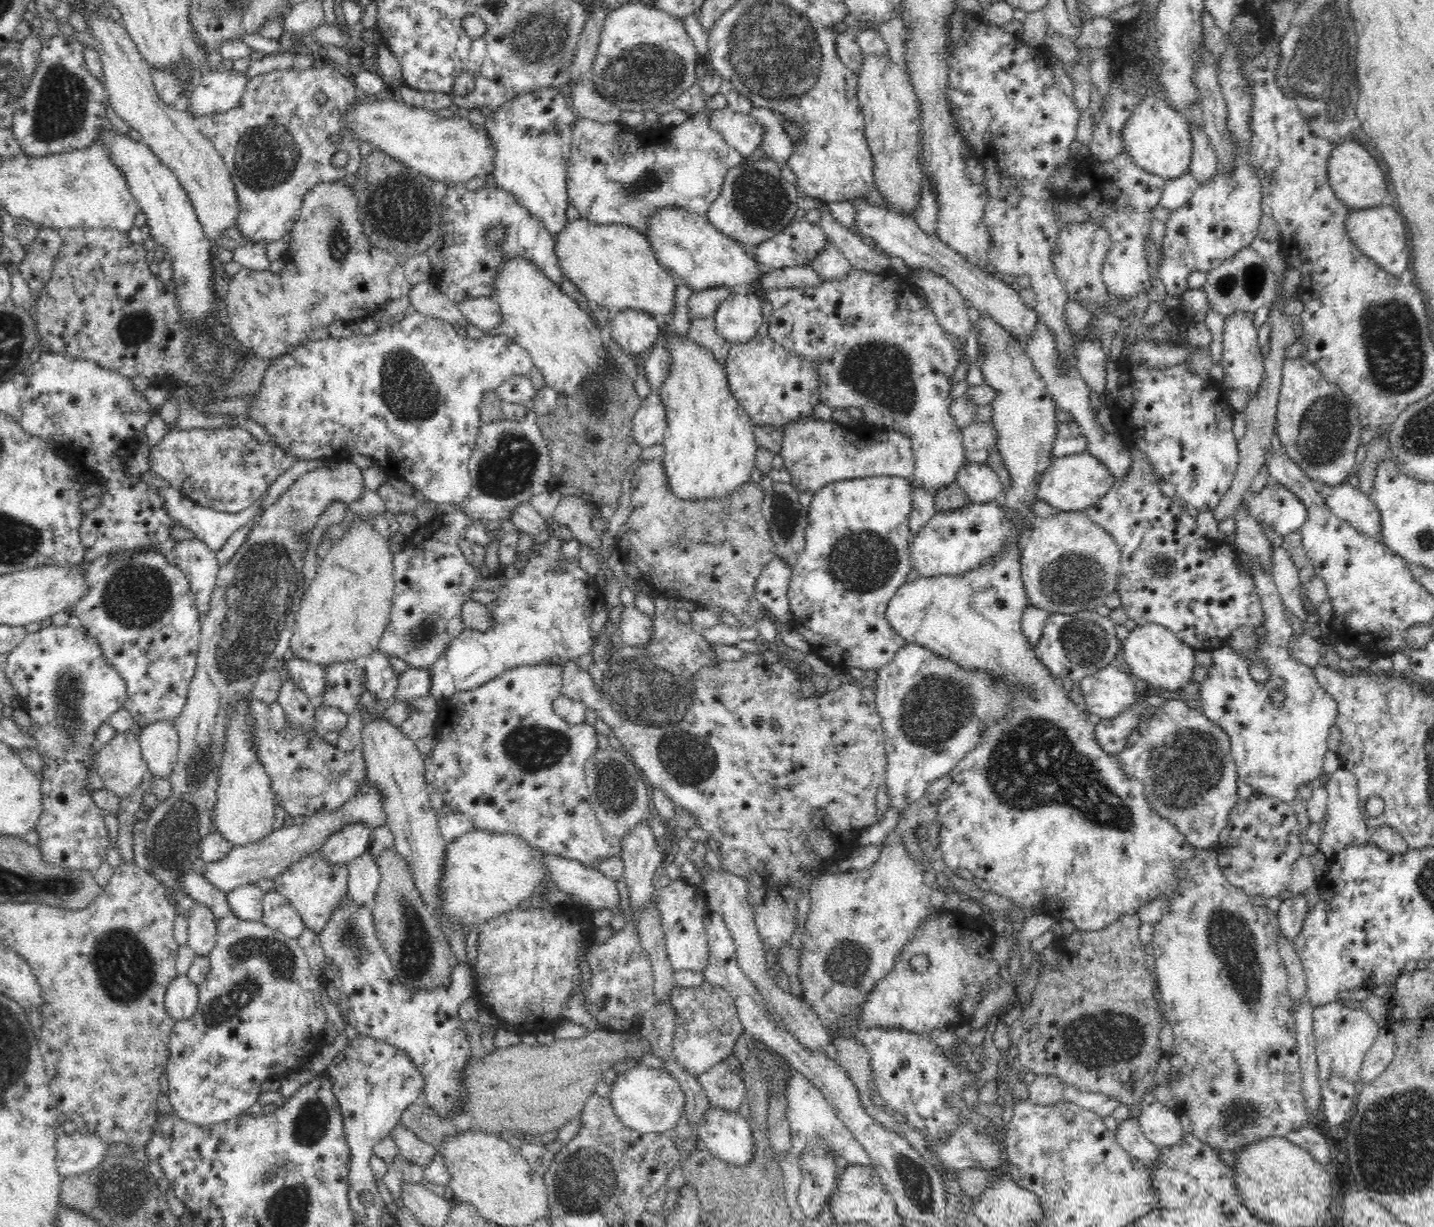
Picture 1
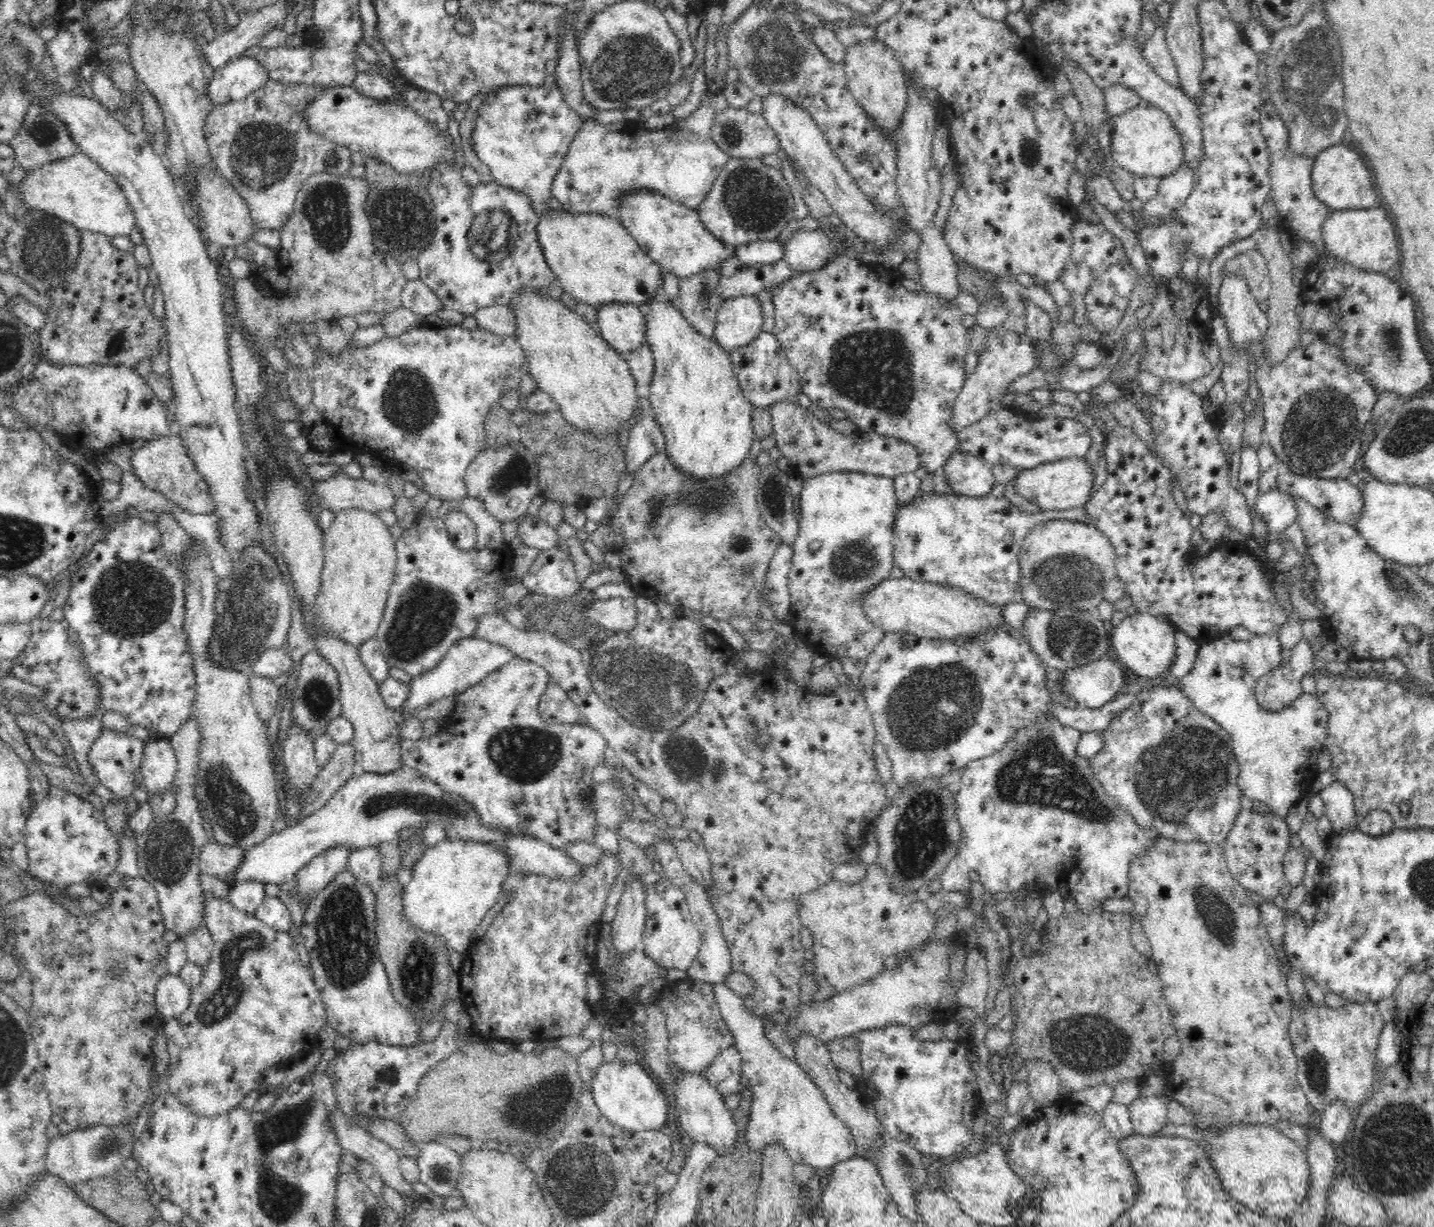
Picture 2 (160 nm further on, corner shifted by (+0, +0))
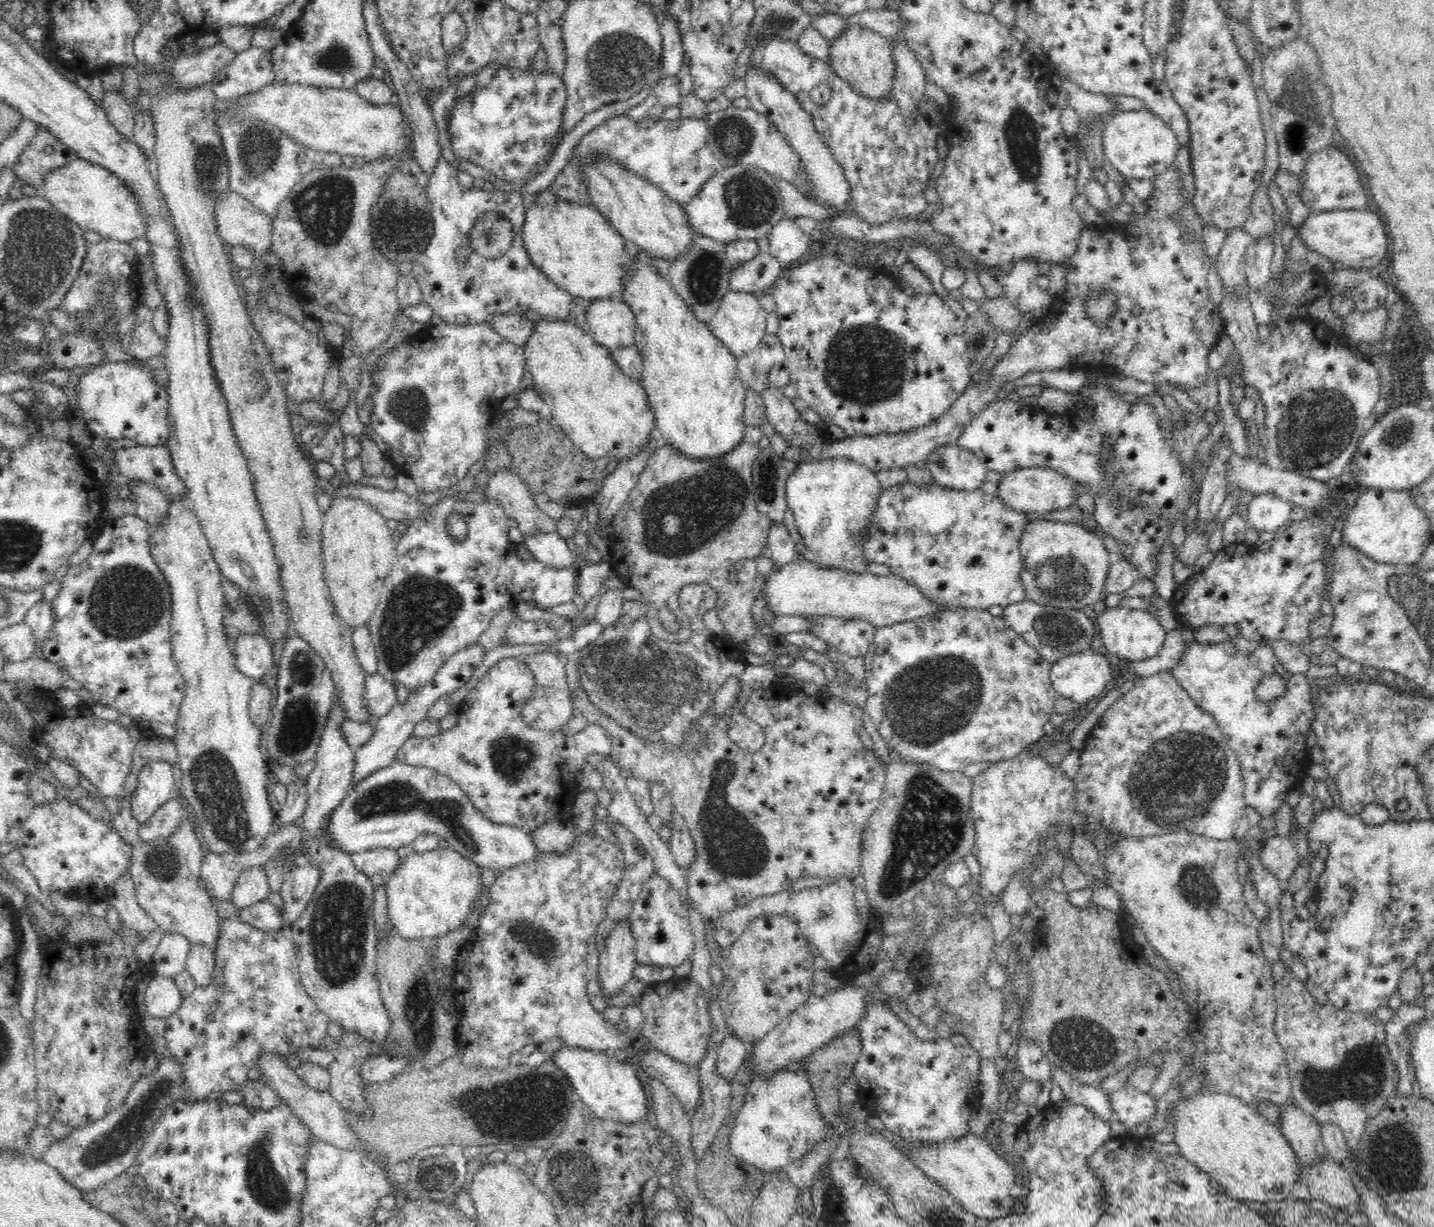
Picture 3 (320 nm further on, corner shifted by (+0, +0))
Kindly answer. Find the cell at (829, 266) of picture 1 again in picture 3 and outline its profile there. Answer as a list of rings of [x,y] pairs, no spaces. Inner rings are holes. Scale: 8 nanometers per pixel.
[[[782,218],[780,222],[767,234],[767,240],[770,247],[770,254],[775,256],[785,267],[795,266],[802,261],[802,256],[808,252],[810,242],[814,241],[810,235],[802,233],[799,226],[792,220]]]

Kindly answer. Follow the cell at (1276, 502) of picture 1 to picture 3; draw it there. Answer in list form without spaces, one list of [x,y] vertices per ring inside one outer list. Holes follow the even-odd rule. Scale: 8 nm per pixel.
[[[1268,494],[1256,495],[1248,504],[1247,524],[1258,533],[1277,534],[1290,520],[1294,506],[1287,501]]]

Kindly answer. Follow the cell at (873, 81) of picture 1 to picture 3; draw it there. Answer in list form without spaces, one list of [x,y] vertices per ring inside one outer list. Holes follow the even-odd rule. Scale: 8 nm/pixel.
[[[849,24],[829,46],[829,65],[859,96],[881,99],[892,95],[896,63],[889,39],[877,32]]]

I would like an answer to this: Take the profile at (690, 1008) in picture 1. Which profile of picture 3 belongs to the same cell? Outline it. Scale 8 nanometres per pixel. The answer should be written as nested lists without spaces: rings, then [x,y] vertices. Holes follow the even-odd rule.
[[[674,977],[664,983],[649,984],[639,1002],[644,1017],[642,1036],[656,1051],[687,1065],[701,1061],[710,1044],[711,1018],[706,991],[688,977]]]

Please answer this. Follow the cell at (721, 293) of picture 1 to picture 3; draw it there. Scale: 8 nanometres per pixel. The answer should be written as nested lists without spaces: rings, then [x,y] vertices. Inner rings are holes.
[[[760,251],[754,258],[735,265],[729,278],[730,291],[753,294],[770,291],[785,268],[775,256]]]

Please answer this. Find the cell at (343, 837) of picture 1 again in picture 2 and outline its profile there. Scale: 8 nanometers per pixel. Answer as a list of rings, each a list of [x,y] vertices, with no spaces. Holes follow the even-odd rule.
[[[336,846],[313,858],[295,872],[295,892],[301,896],[319,893],[339,872],[347,869],[351,852],[343,846]]]

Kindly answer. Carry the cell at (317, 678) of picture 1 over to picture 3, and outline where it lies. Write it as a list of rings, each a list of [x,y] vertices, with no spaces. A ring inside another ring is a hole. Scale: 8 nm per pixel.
[[[239,634],[232,653],[238,670],[254,682],[260,680],[264,674],[268,674],[274,662],[272,643],[263,634]]]

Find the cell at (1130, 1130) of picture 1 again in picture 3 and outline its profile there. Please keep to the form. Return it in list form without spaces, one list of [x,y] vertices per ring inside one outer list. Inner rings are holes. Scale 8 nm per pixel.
[[[1056,1065],[1051,1070],[1051,1082],[1055,1082],[1063,1090],[1066,1099],[1074,1104],[1088,1107],[1098,1118],[1109,1122],[1110,1118],[1116,1118],[1112,1110],[1109,1098],[1104,1094],[1101,1086],[1089,1086],[1078,1082],[1069,1072]]]

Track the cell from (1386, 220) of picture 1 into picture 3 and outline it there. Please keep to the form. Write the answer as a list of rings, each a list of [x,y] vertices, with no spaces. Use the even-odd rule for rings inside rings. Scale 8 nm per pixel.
[[[1368,208],[1324,211],[1313,213],[1297,228],[1297,237],[1304,246],[1323,254],[1343,268],[1364,269],[1368,272],[1368,268],[1380,262],[1388,252],[1388,236],[1384,226],[1380,216]]]

